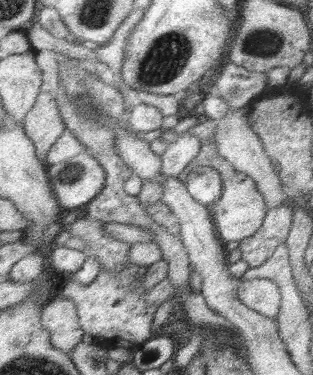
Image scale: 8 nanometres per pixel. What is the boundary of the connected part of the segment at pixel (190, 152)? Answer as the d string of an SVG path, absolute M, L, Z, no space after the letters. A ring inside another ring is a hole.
M181 133L175 137L175 141L169 141L167 149L161 155L161 173L165 177L179 177L187 165L193 165L197 155L201 151L199 137L187 133Z

